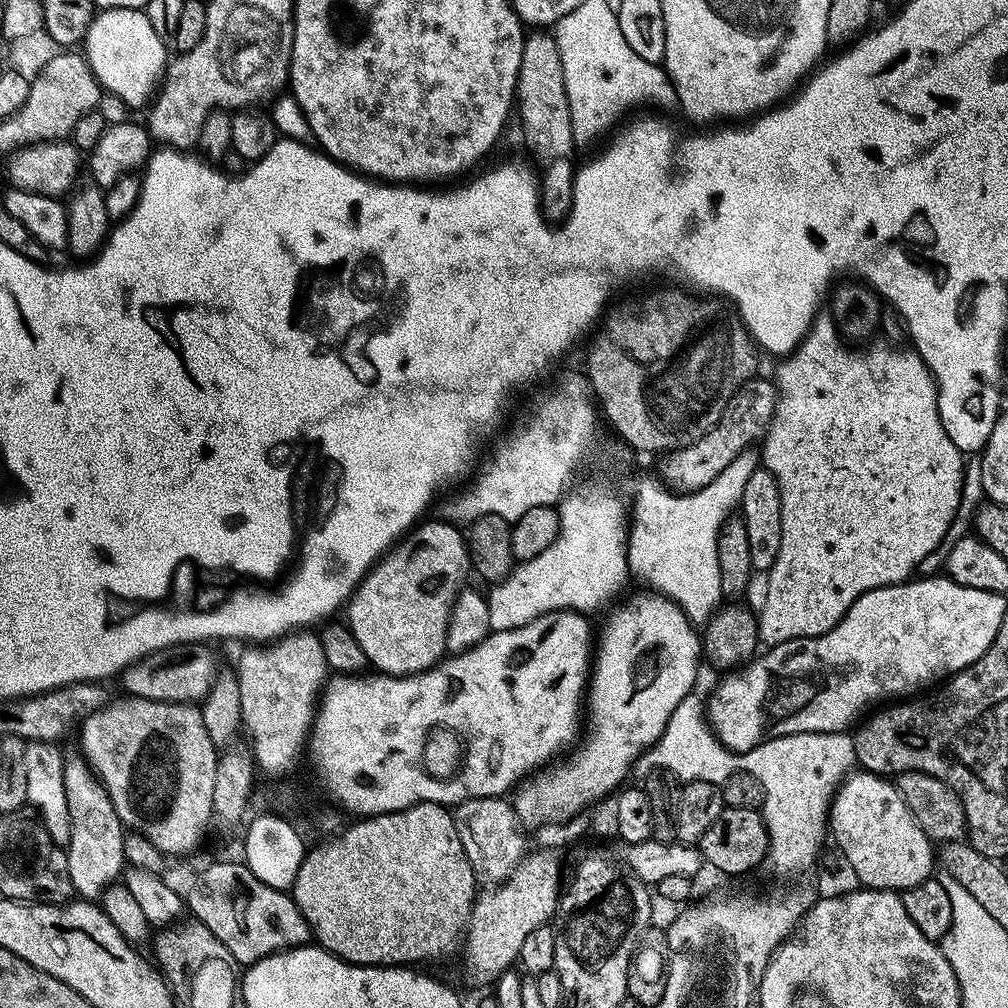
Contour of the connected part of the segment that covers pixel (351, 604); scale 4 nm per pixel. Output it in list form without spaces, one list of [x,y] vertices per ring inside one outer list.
[[[425,519],[417,523],[411,532],[401,536],[368,569],[347,601],[347,628],[352,631],[354,638],[358,638],[358,646],[362,646],[362,654],[366,654],[369,665],[385,676],[409,676],[421,672],[434,667],[445,655],[448,619],[456,596],[465,587],[467,580],[464,579],[468,572],[470,576],[470,557],[465,533],[459,532],[455,523],[439,519]]]

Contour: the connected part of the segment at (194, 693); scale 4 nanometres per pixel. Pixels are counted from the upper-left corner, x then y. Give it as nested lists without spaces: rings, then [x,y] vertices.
[[[201,642],[199,644],[175,644],[172,648],[152,652],[140,660],[135,660],[130,667],[124,669],[118,677],[118,683],[130,696],[175,704],[196,704],[207,696],[218,675],[216,656],[208,648],[211,647]]]

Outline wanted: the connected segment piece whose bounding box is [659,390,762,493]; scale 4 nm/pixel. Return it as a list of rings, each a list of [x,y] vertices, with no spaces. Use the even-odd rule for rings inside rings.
[[[741,390],[732,397],[724,417],[703,436],[685,443],[679,450],[672,450],[663,457],[659,475],[665,485],[679,490],[681,493],[698,491],[713,482],[722,470],[729,466],[742,450],[755,445],[762,436],[760,416],[756,413],[756,404],[748,390]]]

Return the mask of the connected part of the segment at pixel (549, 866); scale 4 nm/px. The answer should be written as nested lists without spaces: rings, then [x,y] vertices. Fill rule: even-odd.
[[[550,849],[531,851],[520,860],[507,879],[477,895],[462,946],[466,974],[472,981],[488,985],[493,983],[519,959],[523,939],[530,931],[555,917],[562,892],[559,872]]]

